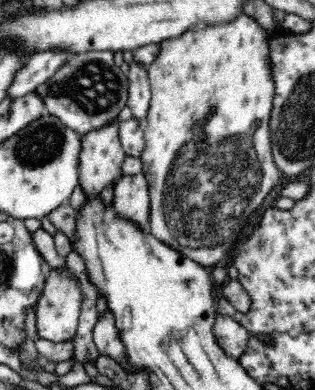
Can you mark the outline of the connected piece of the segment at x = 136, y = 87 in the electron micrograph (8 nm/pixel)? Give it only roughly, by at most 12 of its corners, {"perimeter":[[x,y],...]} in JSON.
{"perimeter":[[132,61],[127,106],[144,120],[151,100],[147,66]]}

